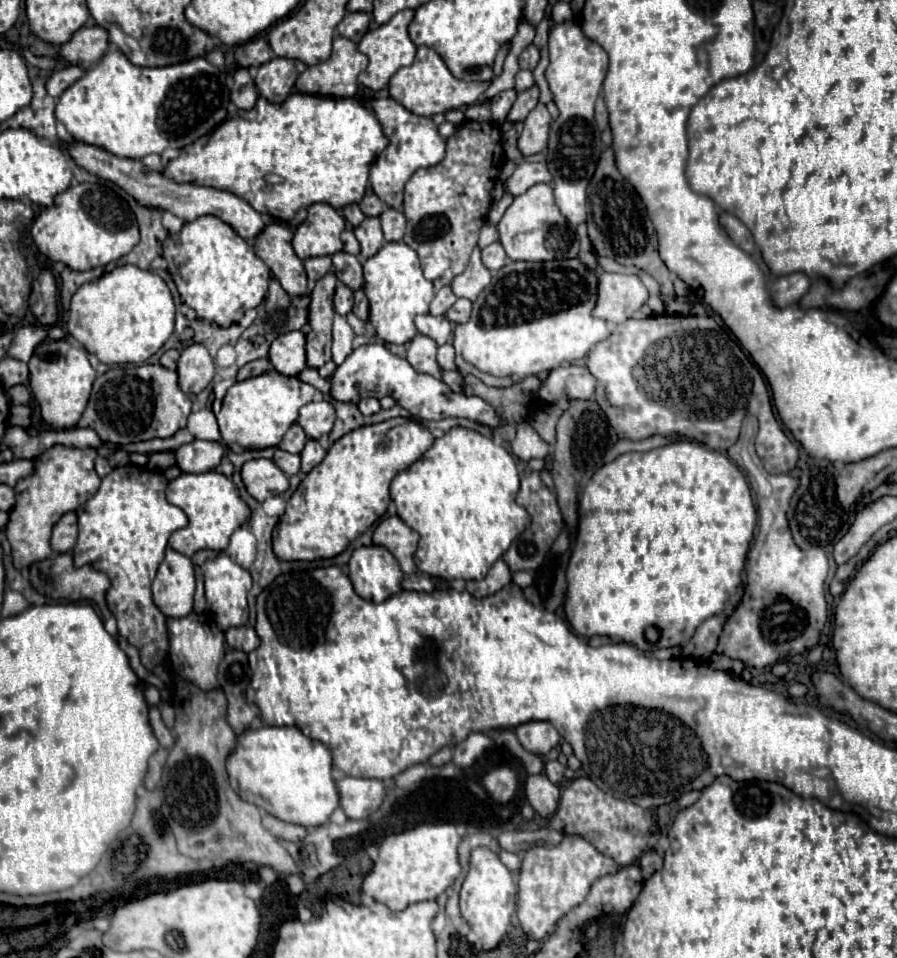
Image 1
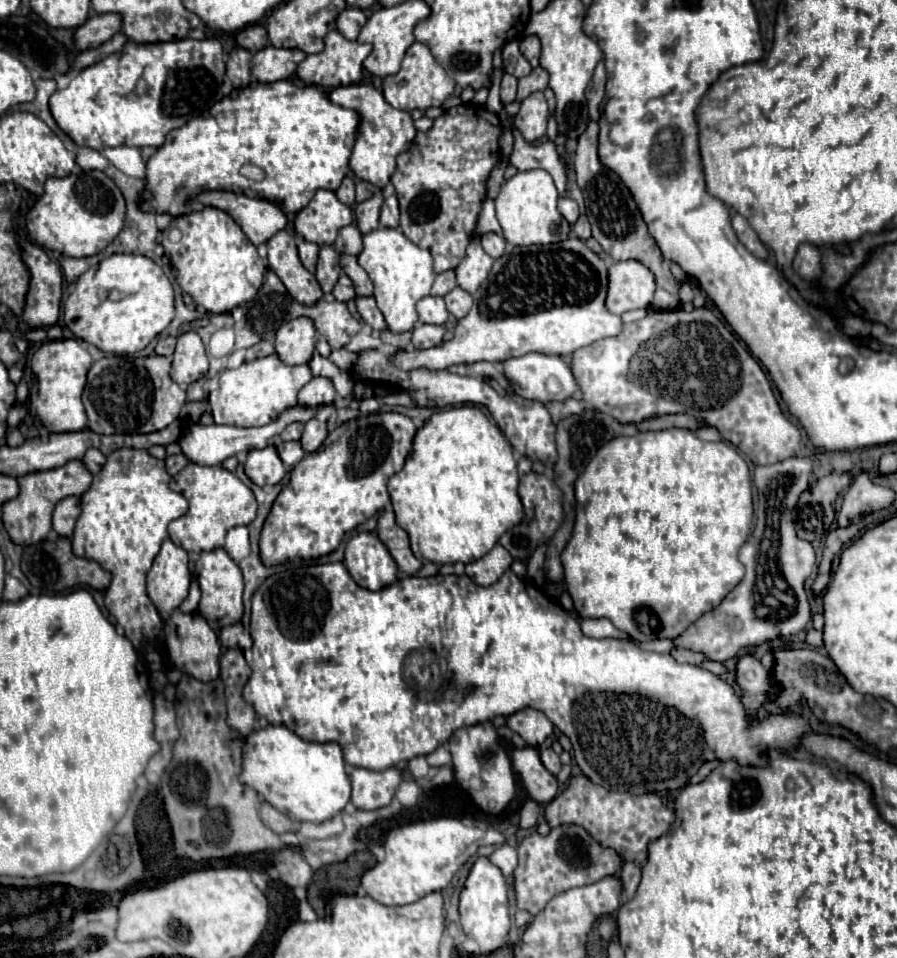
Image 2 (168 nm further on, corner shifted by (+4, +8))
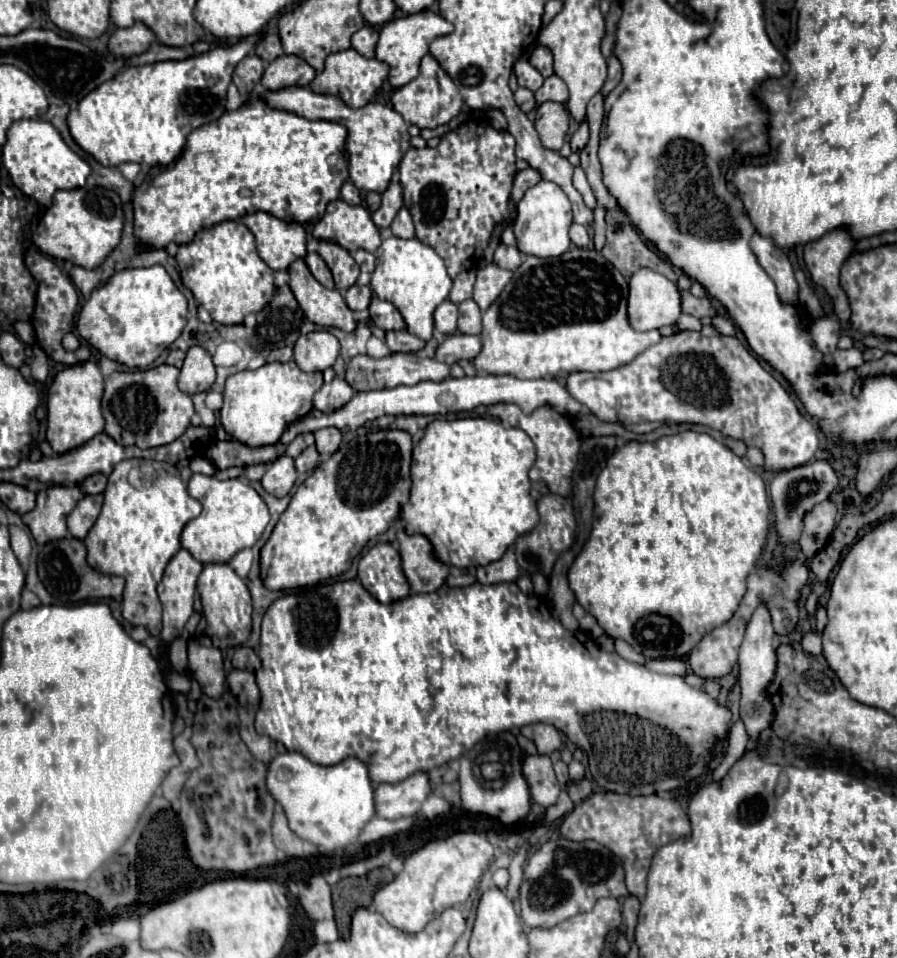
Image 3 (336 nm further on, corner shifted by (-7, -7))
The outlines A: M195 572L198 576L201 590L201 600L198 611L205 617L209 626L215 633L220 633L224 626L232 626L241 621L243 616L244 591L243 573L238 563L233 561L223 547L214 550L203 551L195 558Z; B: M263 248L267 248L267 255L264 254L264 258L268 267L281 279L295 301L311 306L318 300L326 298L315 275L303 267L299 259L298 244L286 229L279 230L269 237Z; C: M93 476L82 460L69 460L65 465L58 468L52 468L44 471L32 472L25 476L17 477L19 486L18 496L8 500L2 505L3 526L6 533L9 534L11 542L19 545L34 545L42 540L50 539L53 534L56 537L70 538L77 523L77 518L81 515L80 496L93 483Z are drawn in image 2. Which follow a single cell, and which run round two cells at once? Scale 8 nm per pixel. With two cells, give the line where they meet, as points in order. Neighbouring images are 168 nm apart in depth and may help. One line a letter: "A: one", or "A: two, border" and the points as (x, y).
A: one
B: one
C: two, border (79, 496), (67, 495), (52, 509), (51, 530), (53, 533)

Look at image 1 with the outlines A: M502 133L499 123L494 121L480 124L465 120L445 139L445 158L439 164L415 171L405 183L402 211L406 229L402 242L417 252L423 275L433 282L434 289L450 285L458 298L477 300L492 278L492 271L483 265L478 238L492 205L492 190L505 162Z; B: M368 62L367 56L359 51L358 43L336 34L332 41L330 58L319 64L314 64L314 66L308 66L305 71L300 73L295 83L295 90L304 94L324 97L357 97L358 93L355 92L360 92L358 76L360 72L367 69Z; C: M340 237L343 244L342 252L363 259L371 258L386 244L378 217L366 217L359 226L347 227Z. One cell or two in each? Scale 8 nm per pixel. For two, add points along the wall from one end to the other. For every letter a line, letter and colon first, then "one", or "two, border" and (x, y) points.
A: two, border (477, 247), (472, 250), (466, 266), (450, 285)
B: one
C: two, border (353, 228), (358, 242), (361, 256)

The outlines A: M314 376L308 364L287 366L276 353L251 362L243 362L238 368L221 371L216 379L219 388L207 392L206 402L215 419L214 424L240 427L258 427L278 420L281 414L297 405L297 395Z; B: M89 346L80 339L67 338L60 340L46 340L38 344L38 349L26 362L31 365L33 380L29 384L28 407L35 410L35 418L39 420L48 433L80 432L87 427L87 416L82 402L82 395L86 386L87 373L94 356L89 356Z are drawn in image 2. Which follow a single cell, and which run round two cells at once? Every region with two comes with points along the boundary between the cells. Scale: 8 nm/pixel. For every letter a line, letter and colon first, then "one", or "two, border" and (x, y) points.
A: one
B: one

